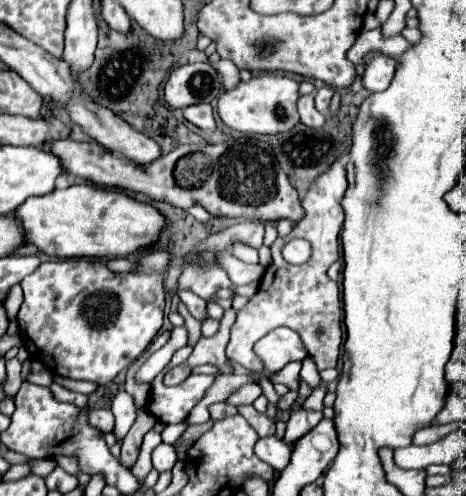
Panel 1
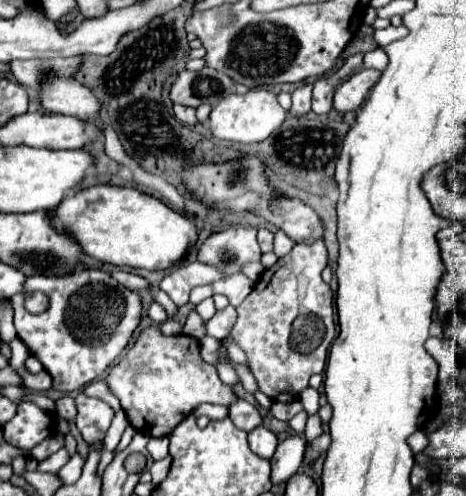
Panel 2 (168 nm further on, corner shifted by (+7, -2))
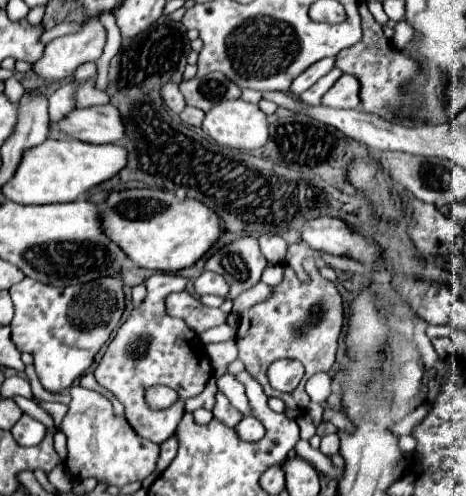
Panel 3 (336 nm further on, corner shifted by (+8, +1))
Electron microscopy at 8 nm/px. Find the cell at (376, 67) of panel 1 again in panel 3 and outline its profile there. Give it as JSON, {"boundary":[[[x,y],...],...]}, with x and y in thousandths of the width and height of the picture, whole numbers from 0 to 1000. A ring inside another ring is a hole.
{"boundary":[[[734,151],[691,196],[691,208],[700,216],[721,220],[764,220],[768,208],[768,167],[751,151]]]}

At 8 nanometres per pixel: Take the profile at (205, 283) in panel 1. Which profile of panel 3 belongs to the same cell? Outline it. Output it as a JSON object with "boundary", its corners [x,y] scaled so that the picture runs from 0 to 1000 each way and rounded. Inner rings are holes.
{"boundary":[[[438,546],[421,567],[416,567],[416,579],[421,579],[421,591],[425,595],[438,595],[438,591],[459,591],[459,595],[472,595],[481,599],[489,591],[489,571],[481,571],[481,563],[459,550],[459,546]]]}

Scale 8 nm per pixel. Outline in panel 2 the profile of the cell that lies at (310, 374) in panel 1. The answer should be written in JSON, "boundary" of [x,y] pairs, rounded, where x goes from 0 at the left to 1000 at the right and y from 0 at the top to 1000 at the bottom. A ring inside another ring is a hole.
{"boundary":[[[659,778],[646,794],[642,794],[642,810],[650,815],[659,835],[676,835],[685,827],[685,790],[667,778]]]}

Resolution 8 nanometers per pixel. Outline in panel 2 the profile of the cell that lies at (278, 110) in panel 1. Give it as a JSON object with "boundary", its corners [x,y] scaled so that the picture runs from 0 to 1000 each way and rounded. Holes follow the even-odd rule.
{"boundary":[[[539,177],[530,190],[483,194],[453,226],[453,266],[487,286],[547,290],[577,278],[612,246],[616,226],[594,206],[594,190],[569,177]]]}

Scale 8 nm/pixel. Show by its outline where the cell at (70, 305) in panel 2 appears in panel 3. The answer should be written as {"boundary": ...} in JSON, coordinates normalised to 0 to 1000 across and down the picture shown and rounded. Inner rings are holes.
{"boundary":[[[52,558],[43,571],[21,579],[21,599],[30,607],[30,643],[21,651],[21,683],[39,700],[39,708],[64,708],[73,716],[73,740],[90,780],[103,792],[129,792],[146,784],[180,748],[197,736],[202,716],[219,696],[232,692],[240,667],[258,655],[258,639],[266,631],[266,587],[258,563],[206,563],[180,575],[146,575],[146,579],[112,579],[86,571],[77,563]]]}

